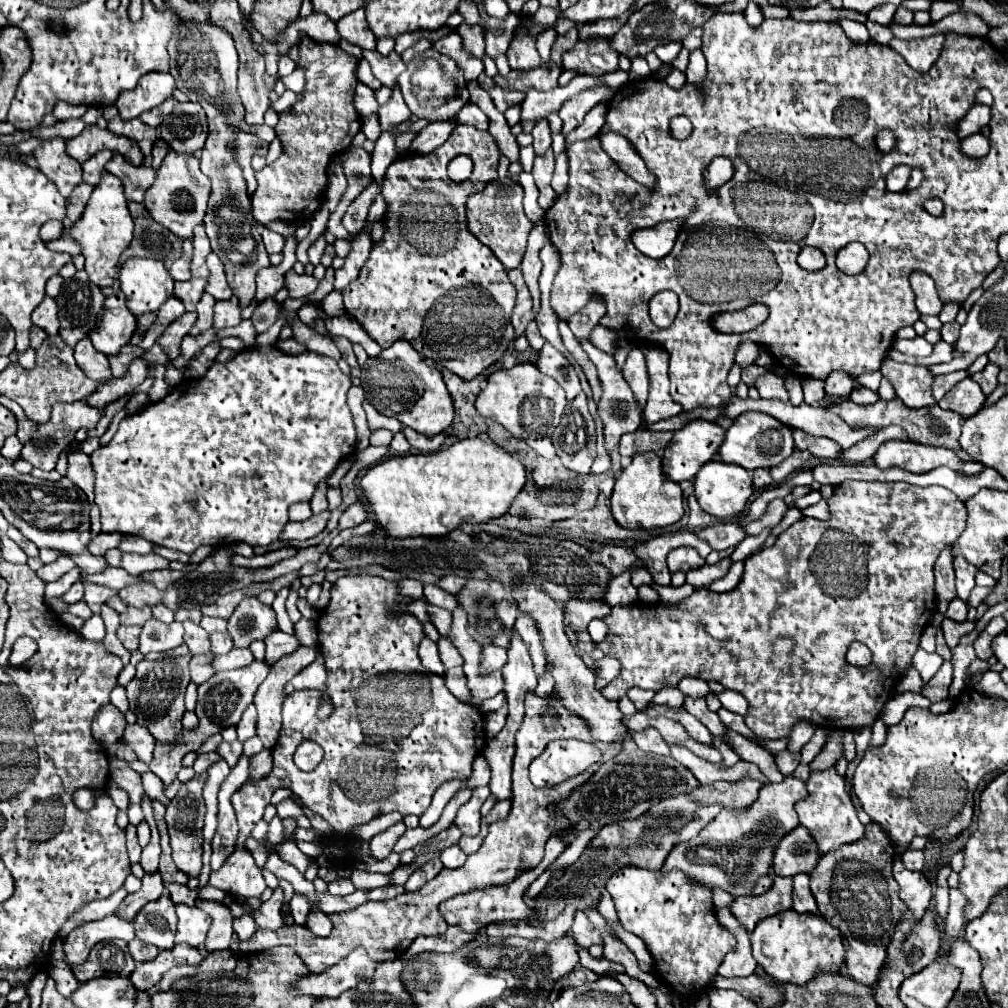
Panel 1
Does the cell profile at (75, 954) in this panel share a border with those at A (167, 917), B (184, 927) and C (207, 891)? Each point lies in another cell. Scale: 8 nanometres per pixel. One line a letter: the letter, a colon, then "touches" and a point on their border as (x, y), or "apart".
A: touches (134, 929)
B: apart
C: apart

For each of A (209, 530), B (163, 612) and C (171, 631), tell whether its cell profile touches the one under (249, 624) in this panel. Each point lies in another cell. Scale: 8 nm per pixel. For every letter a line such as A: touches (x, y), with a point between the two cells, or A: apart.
A: apart
B: apart
C: apart

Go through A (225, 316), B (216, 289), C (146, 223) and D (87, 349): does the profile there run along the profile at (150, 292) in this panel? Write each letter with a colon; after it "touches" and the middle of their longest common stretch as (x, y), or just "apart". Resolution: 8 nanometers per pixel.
A: apart
B: apart
C: touches (148, 258)
D: apart

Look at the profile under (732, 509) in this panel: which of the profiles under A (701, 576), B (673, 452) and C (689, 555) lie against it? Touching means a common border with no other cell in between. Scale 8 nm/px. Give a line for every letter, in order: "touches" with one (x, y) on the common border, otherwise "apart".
A: apart
B: touches (702, 466)
C: apart

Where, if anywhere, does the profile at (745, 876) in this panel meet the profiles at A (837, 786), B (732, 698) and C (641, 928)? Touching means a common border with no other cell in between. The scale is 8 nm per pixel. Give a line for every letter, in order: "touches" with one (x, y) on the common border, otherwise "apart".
A: touches (798, 801)
B: apart
C: touches (688, 876)

